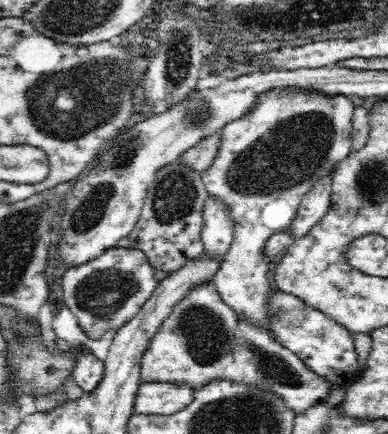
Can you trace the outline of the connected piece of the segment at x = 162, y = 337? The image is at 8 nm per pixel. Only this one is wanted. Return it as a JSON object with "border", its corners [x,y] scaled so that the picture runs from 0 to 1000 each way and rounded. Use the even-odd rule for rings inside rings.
{"border":[[[539,652],[518,654],[515,659],[500,659],[492,671],[469,691],[461,691],[443,712],[443,719],[433,726],[433,733],[423,737],[418,747],[420,756],[412,756],[412,765],[397,774],[384,793],[384,800],[371,811],[371,820],[363,829],[363,880],[446,880],[448,885],[482,885],[492,889],[503,901],[526,885],[546,880],[546,876],[606,876],[608,880],[621,880],[624,885],[637,885],[639,889],[657,889],[660,894],[688,894],[696,903],[709,903],[729,924],[732,931],[753,945],[755,954],[773,954],[784,945],[794,945],[802,935],[820,929],[830,929],[838,912],[856,899],[871,892],[889,894],[884,887],[866,889],[845,880],[838,871],[820,866],[802,848],[794,848],[778,827],[768,818],[758,816],[747,804],[727,797],[711,781],[701,765],[688,765],[673,751],[657,751],[639,735],[608,726],[608,717],[601,710],[588,710],[588,703],[567,687],[567,675],[557,671],[552,659],[541,659]]]}

